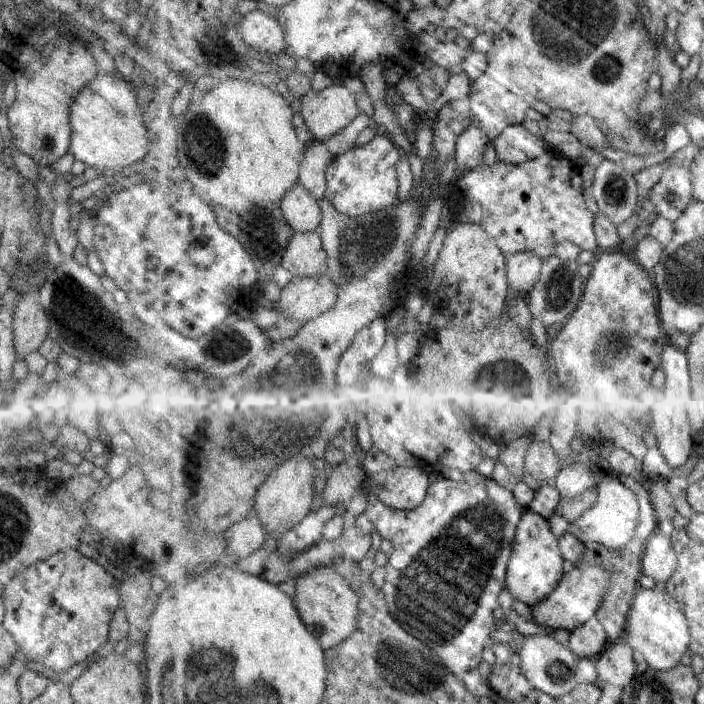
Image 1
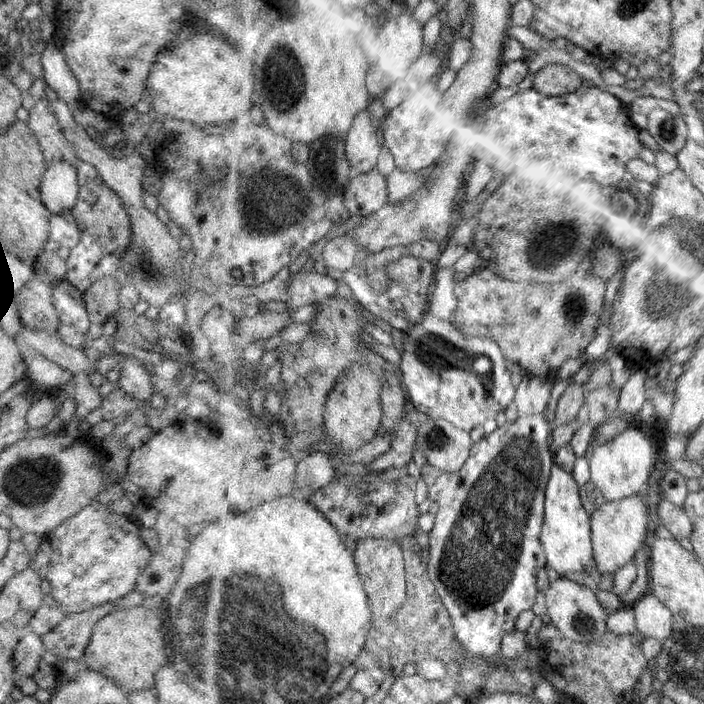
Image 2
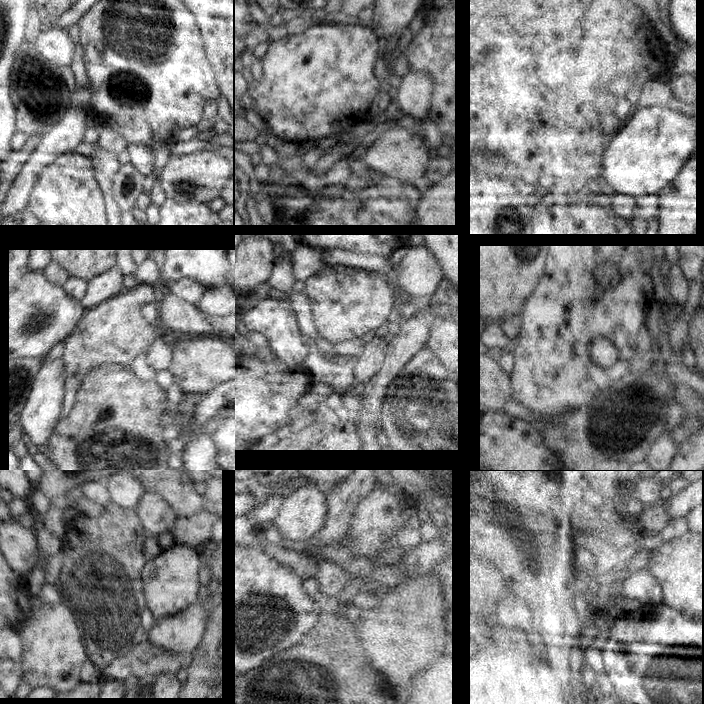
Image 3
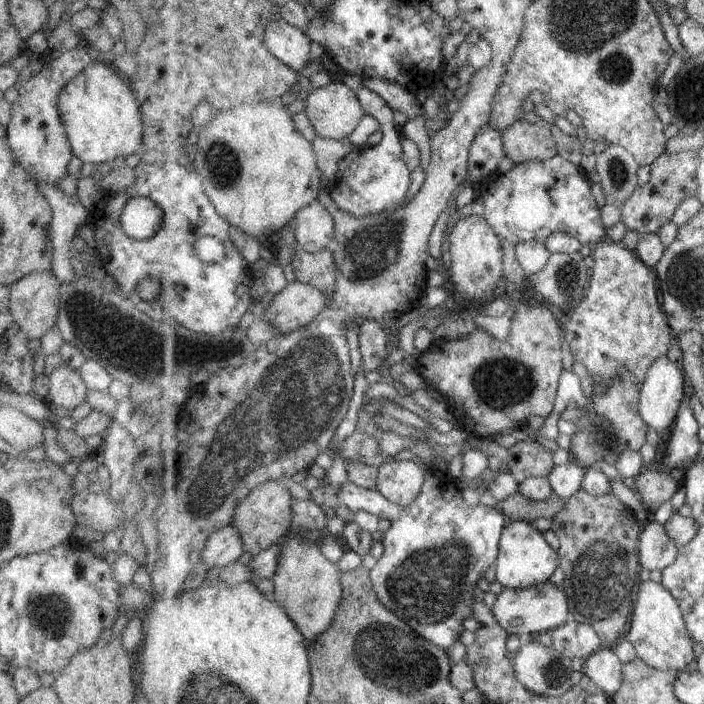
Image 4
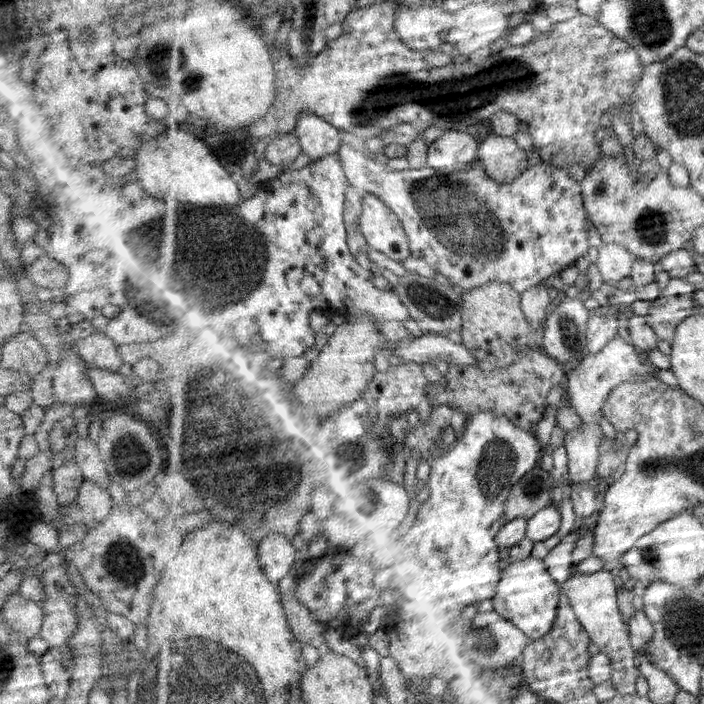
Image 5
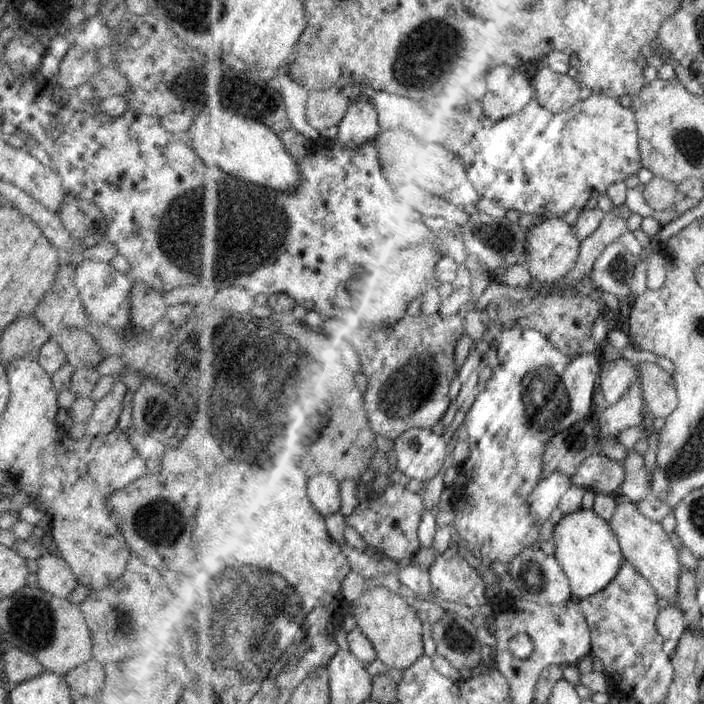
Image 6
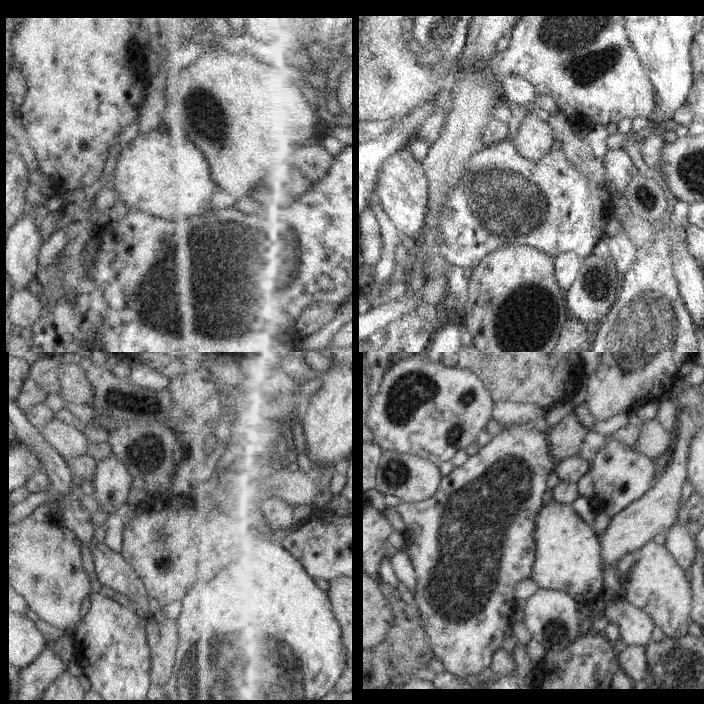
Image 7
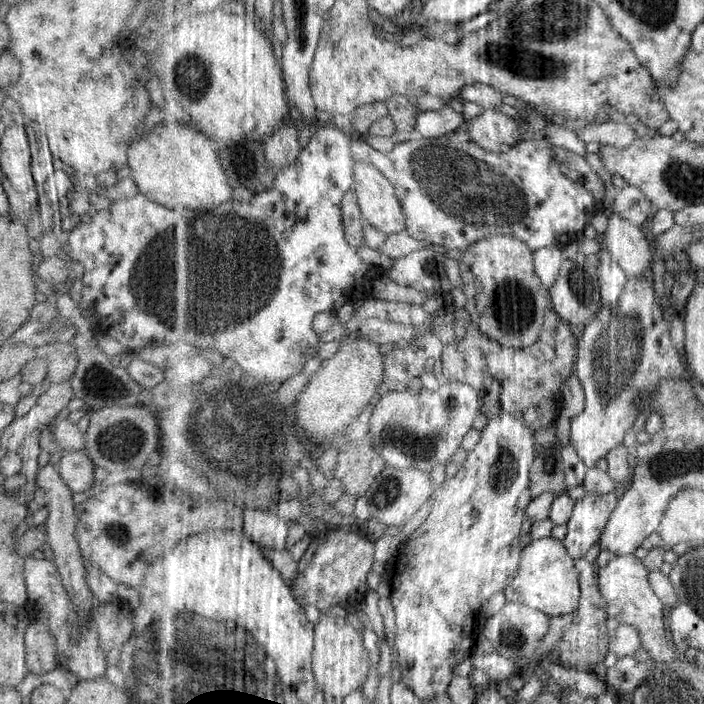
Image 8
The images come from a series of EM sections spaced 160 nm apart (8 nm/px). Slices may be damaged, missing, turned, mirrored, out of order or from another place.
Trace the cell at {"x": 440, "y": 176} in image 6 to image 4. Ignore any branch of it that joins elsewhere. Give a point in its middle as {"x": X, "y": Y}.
{"x": 371, "y": 181}

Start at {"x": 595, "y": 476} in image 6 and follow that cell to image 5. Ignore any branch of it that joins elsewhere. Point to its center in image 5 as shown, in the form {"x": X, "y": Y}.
{"x": 543, "y": 526}

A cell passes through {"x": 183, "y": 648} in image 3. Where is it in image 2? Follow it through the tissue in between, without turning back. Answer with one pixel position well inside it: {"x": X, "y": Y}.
{"x": 616, "y": 532}

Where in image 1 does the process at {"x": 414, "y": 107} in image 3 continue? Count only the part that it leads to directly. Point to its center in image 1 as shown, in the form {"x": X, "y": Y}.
{"x": 263, "y": 32}

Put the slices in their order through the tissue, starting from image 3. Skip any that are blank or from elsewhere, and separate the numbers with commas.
3, 4, 1, 2, 7, 8, 5, 6

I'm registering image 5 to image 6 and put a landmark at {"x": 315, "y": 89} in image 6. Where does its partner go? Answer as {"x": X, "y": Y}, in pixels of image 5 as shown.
{"x": 271, "y": 130}

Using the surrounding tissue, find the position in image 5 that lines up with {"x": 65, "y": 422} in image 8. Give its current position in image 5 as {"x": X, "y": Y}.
{"x": 70, "y": 426}

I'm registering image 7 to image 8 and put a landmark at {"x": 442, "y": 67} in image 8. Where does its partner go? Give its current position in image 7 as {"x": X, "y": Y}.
{"x": 493, "y": 71}

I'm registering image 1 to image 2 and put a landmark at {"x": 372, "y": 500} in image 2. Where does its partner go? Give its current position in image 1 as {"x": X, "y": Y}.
{"x": 317, "y": 553}

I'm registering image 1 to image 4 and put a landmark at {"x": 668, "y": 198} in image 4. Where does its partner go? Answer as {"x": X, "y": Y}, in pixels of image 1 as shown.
{"x": 659, "y": 198}

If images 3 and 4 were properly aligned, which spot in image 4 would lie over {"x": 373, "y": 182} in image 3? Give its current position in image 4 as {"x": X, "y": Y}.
{"x": 353, "y": 139}

